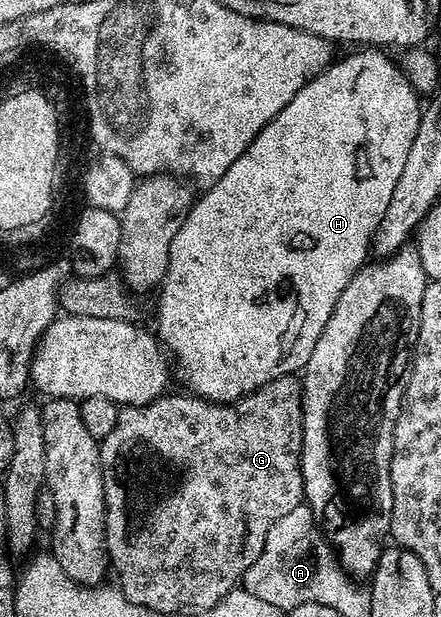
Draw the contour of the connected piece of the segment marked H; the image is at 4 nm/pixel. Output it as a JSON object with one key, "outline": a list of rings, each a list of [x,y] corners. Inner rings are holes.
{"outline":[[[381,49],[355,50],[358,50],[355,54],[350,54],[339,62],[338,59],[331,61],[321,74],[315,74],[293,94],[292,100],[284,104],[280,113],[256,135],[252,144],[248,144],[246,151],[228,170],[218,180],[209,183],[199,198],[197,195],[196,201],[186,212],[182,227],[172,240],[166,277],[160,287],[162,295],[158,298],[156,334],[172,359],[176,378],[187,386],[183,387],[191,395],[206,398],[209,402],[234,402],[282,374],[301,371],[320,332],[324,332],[324,324],[328,324],[344,288],[367,261],[366,250],[368,254],[376,228],[388,208],[388,200],[392,200],[392,188],[396,188],[400,172],[404,172],[404,160],[408,160],[408,148],[412,148],[412,140],[416,140],[424,110],[420,102],[418,106],[420,95],[410,85],[409,78],[382,55],[385,53]]]}

